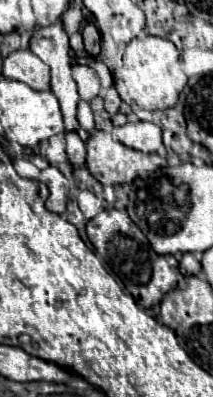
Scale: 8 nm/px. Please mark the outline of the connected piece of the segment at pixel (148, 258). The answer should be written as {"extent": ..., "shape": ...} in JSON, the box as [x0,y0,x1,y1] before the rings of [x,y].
{"extent":[86,209,180,307],"shape":[[[100,209],[94,219],[88,221],[86,233],[90,243],[94,245],[96,255],[102,259],[106,269],[118,279],[118,283],[142,305],[150,307],[152,303],[158,303],[174,285],[180,273],[180,263],[174,259],[174,255],[158,255],[150,241],[144,237],[142,229],[138,229],[132,219],[122,209]]]}

